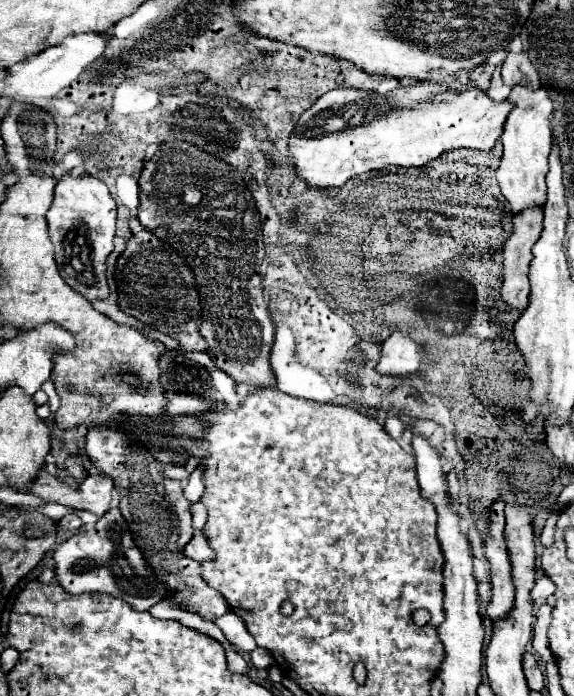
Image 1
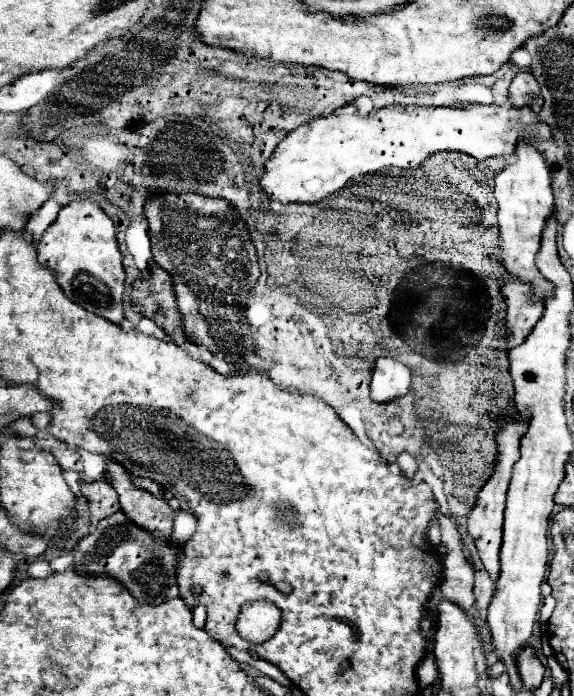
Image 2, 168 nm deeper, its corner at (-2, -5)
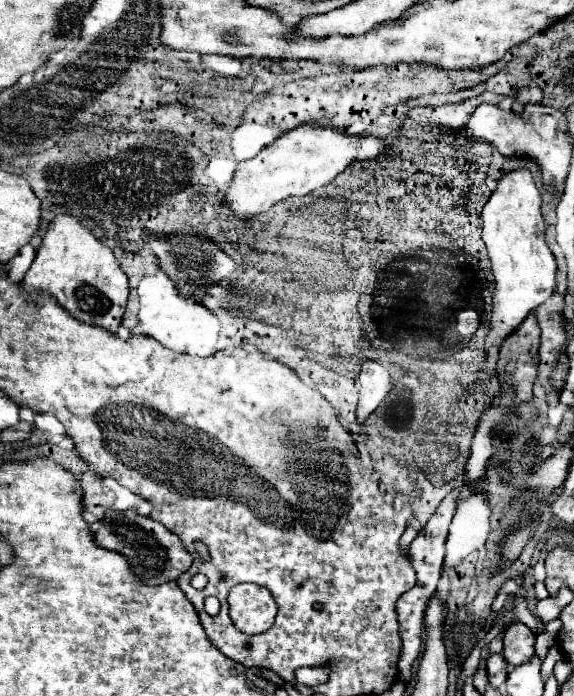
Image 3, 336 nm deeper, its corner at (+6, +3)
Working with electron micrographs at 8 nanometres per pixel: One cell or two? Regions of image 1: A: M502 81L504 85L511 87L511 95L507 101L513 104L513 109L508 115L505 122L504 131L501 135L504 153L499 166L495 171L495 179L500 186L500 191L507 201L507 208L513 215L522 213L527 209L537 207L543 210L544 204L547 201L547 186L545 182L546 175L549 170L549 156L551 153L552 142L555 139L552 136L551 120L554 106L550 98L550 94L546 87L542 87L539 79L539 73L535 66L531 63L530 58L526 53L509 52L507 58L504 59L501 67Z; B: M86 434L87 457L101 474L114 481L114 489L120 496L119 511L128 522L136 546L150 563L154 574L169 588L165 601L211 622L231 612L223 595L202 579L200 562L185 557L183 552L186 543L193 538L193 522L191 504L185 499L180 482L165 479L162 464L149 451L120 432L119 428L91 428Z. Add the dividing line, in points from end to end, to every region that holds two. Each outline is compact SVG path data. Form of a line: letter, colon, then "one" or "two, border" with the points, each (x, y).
A: two, border (541, 86), (536, 89), (519, 84), (511, 87)
B: one

